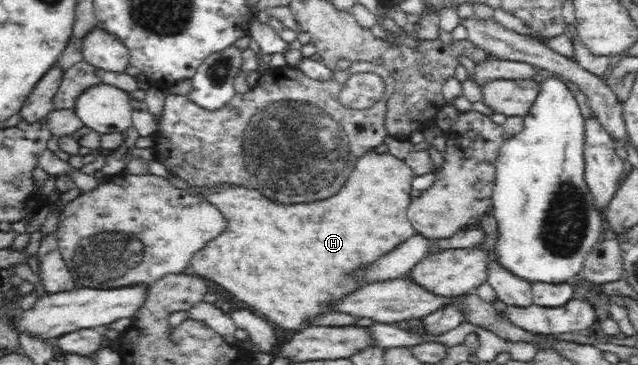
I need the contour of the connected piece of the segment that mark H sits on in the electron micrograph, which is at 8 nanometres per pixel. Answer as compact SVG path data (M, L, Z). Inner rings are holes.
M371 150L355 161L355 167L351 171L352 173L350 173L348 181L344 183L344 187L342 187L336 195L332 195L330 199L318 201L316 207L310 207L310 203L306 203L306 205L302 203L302 207L282 207L282 205L278 205L278 203L270 202L270 200L260 194L258 190L234 185L233 183L207 184L199 188L193 186L191 189L186 190L186 193L192 194L192 196L196 198L202 198L202 201L220 210L223 219L226 221L226 231L220 233L216 239L208 241L202 251L194 251L194 255L190 257L190 266L195 273L194 275L202 277L203 279L206 277L206 279L210 279L210 281L222 285L222 287L224 287L226 291L230 291L236 299L239 299L242 303L246 303L248 309L252 312L263 315L266 320L270 322L274 321L274 323L277 323L279 327L285 330L304 329L309 325L307 324L308 319L327 313L324 307L326 307L328 301L334 301L334 299L338 299L338 297L342 297L342 295L346 295L346 293L352 293L354 289L360 287L358 282L354 281L352 277L348 277L350 271L354 271L354 269L358 269L358 267L362 267L362 265L374 263L378 257L382 257L384 253L392 251L392 249L398 247L402 241L406 241L406 239L415 235L414 227L406 211L412 199L410 194L413 191L411 183L416 175L413 169L406 164L406 161L400 161L400 159L396 159L394 155L390 155L390 153L374 153Z

